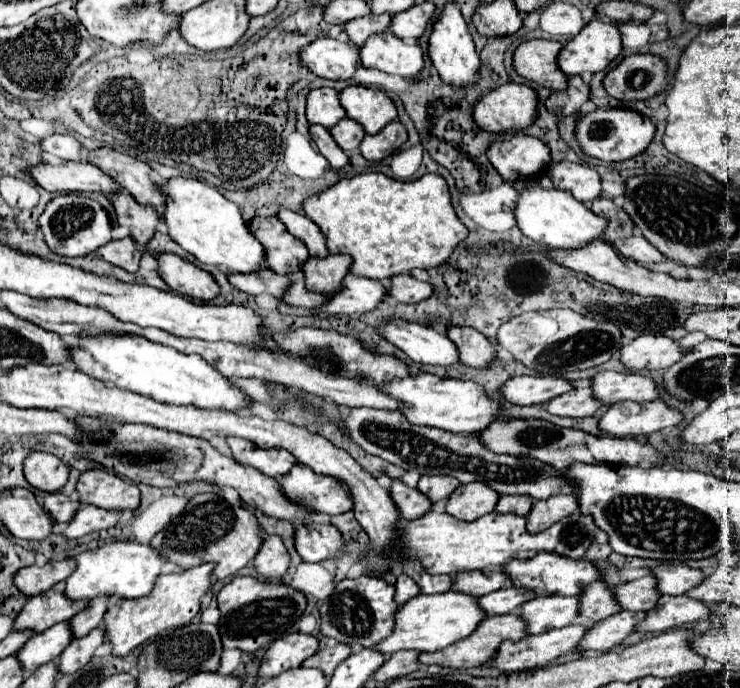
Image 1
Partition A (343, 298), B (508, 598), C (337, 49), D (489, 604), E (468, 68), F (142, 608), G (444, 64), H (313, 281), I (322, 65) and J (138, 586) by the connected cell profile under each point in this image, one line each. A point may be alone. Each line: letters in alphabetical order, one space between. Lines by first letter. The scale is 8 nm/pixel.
A
B D
C I
E G
F
H
J

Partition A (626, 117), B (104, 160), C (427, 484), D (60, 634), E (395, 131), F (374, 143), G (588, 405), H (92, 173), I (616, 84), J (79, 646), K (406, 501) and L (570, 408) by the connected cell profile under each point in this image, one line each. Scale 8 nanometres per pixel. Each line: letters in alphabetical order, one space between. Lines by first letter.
A
B
C
D
E F
G L
H
I
J
K

